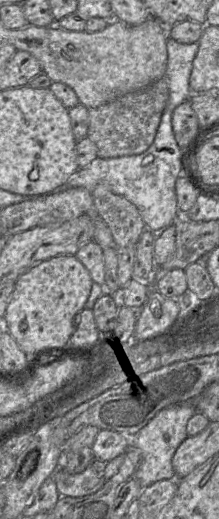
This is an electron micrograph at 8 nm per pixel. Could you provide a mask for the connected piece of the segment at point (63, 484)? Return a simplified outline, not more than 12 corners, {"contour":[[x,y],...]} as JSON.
{"contour":[[125,453],[108,461],[102,472],[91,464],[81,473],[58,469],[51,477],[61,496],[97,492],[114,476]]}

